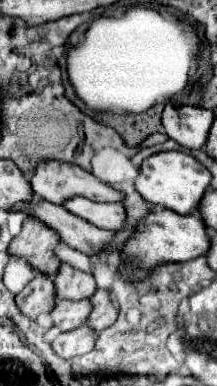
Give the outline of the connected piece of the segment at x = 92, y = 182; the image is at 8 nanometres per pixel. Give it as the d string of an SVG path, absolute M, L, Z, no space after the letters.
M57 160L41 162L31 178L31 186L35 194L59 206L71 200L71 196L83 196L95 202L123 202L123 192L99 182L79 166Z

